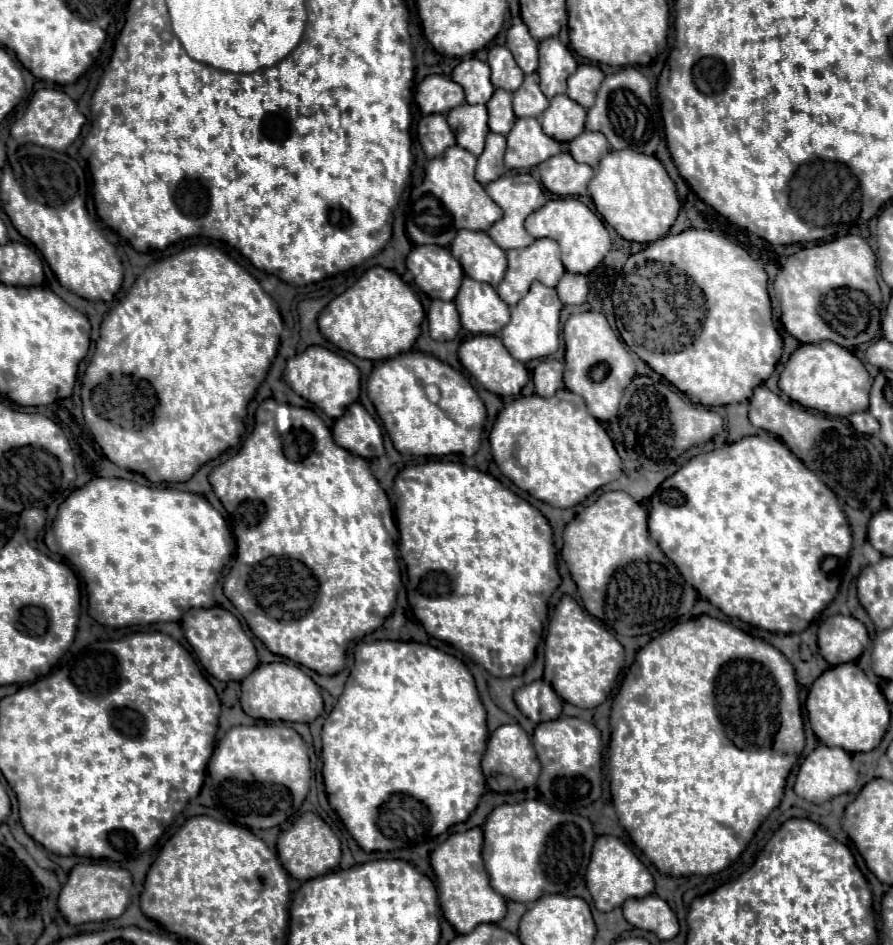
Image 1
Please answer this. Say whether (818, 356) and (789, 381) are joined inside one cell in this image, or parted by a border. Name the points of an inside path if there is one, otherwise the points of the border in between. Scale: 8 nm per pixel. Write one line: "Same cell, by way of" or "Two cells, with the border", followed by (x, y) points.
Same cell, by way of (799, 359)

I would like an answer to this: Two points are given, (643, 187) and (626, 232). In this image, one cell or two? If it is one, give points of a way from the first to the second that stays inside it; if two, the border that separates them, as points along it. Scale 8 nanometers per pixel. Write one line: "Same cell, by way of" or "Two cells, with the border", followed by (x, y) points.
Same cell, by way of (642, 213)

